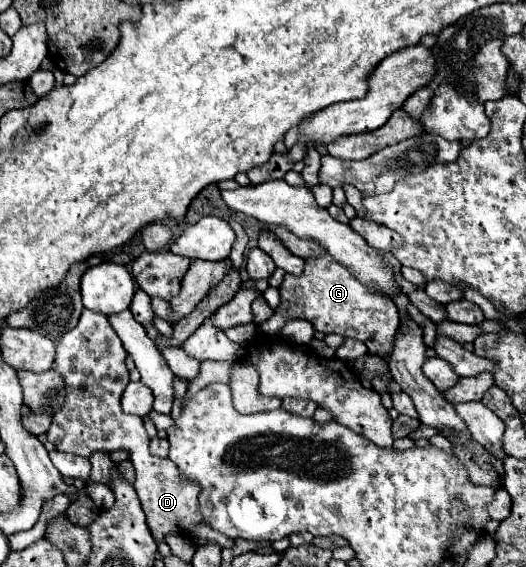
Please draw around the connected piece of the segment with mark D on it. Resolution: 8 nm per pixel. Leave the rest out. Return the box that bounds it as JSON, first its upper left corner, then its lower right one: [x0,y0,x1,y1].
[47,309,203,541]

